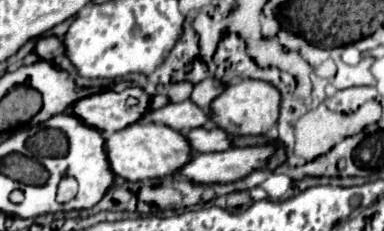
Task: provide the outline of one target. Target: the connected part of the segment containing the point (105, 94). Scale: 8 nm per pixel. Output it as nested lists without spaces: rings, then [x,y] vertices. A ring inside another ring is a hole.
[[[126,87],[120,93],[106,89],[78,99],[72,105],[72,113],[104,137],[110,137],[110,133],[142,119],[148,111],[148,101],[150,97],[140,87]]]

